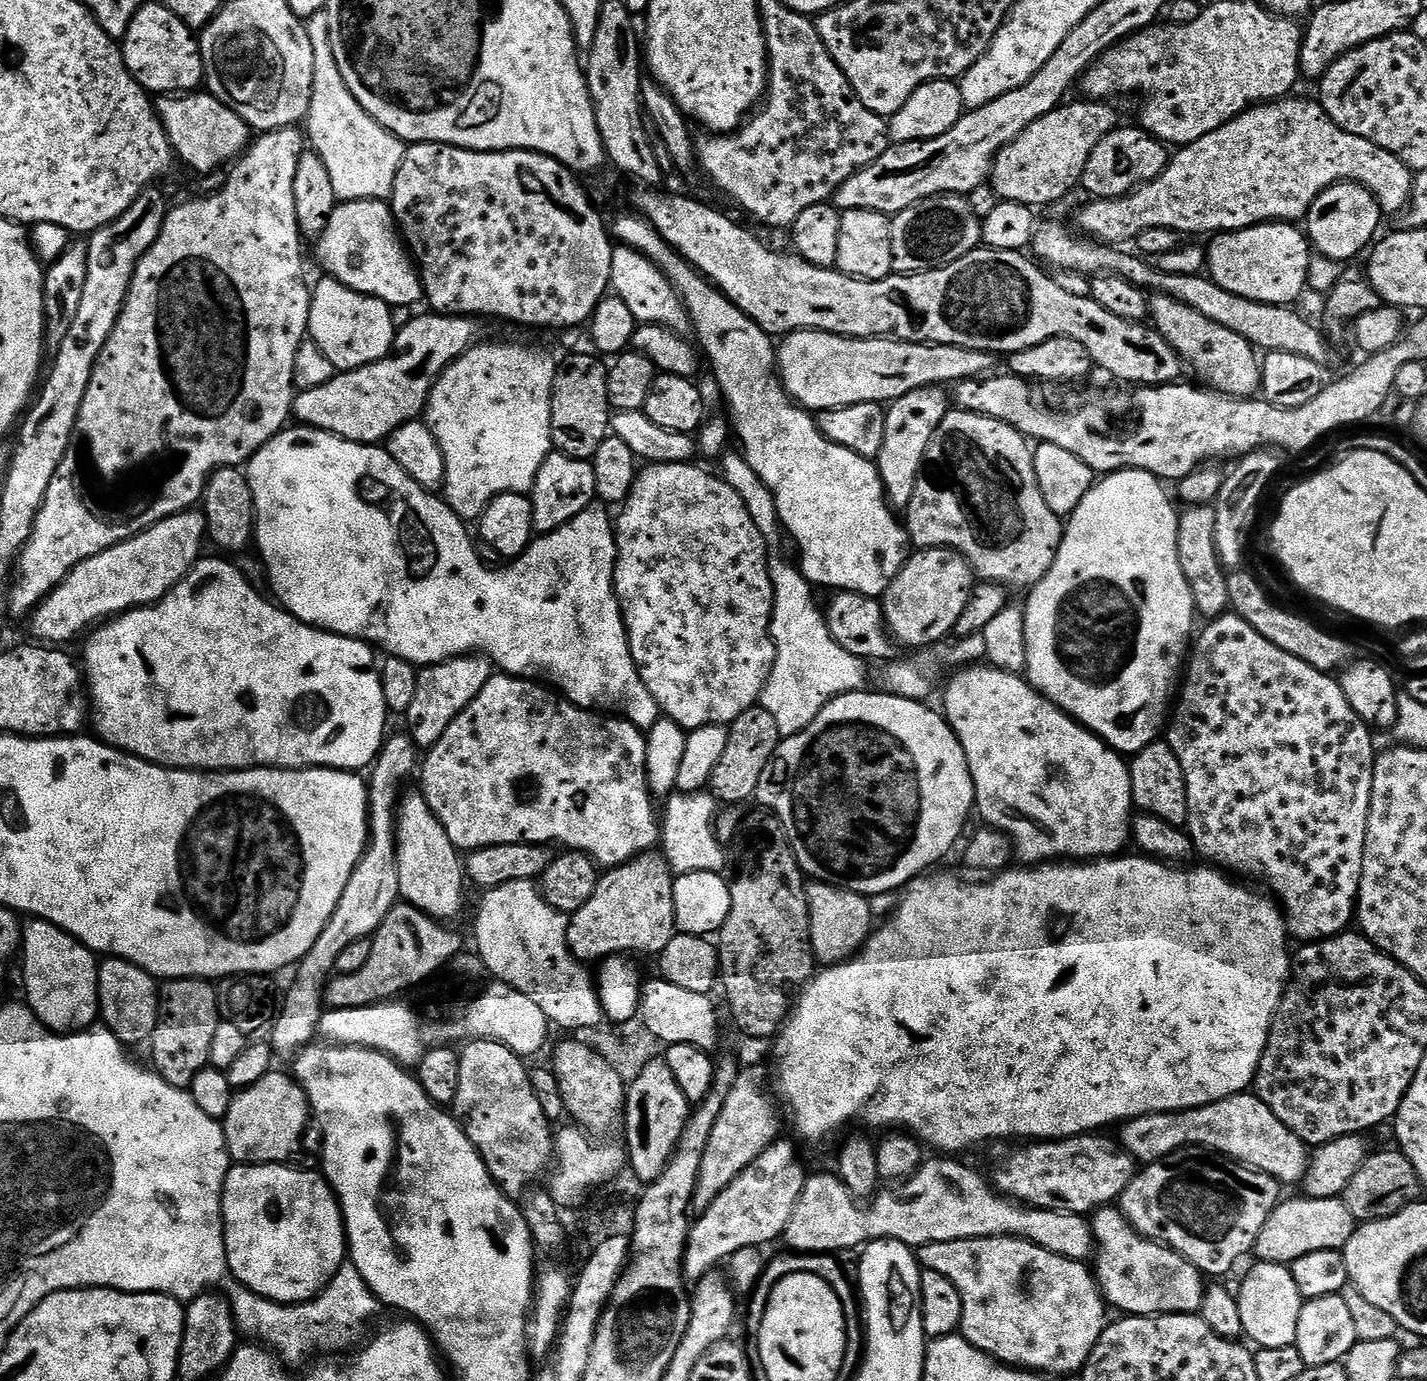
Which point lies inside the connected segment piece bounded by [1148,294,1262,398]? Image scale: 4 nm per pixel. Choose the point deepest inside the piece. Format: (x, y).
(1225, 362)

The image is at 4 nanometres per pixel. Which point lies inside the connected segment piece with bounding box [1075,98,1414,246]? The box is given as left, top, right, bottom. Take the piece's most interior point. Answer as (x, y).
(1270, 164)

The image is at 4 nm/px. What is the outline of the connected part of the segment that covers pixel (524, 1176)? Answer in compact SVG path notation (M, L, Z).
M473 1039L460 1052L460 1073L458 1074L458 1094L454 1105L454 1116L466 1138L483 1158L484 1165L492 1176L492 1181L513 1198L520 1198L533 1187L536 1179L545 1175L554 1155L552 1142L554 1128L542 1114L542 1105L532 1089L528 1077L529 1069L524 1068L525 1061L512 1053L506 1046L493 1040Z

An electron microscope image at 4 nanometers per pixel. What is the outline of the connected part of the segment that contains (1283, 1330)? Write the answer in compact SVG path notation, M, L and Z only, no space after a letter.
M1253 1263L1253 1268L1244 1276L1236 1301L1242 1314L1244 1336L1253 1340L1256 1348L1290 1346L1296 1343L1298 1314L1302 1314L1304 1297L1294 1282L1294 1274L1287 1264Z

